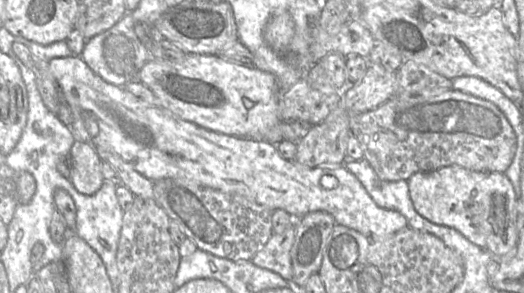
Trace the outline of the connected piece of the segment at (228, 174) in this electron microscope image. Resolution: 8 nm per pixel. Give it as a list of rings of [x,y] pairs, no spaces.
[[[80,55],[53,58],[48,61],[48,65],[70,106],[70,130],[75,140],[89,143],[93,147],[111,149],[138,173],[153,182],[165,178],[193,181],[222,192],[242,195],[271,210],[283,209],[294,219],[300,219],[308,212],[326,211],[334,217],[336,224],[366,236],[388,236],[408,226],[406,218],[400,212],[379,207],[344,164],[308,167],[294,160],[283,159],[276,145],[264,139],[225,135],[179,119],[160,106],[150,105],[124,88],[105,82],[88,67]]]

